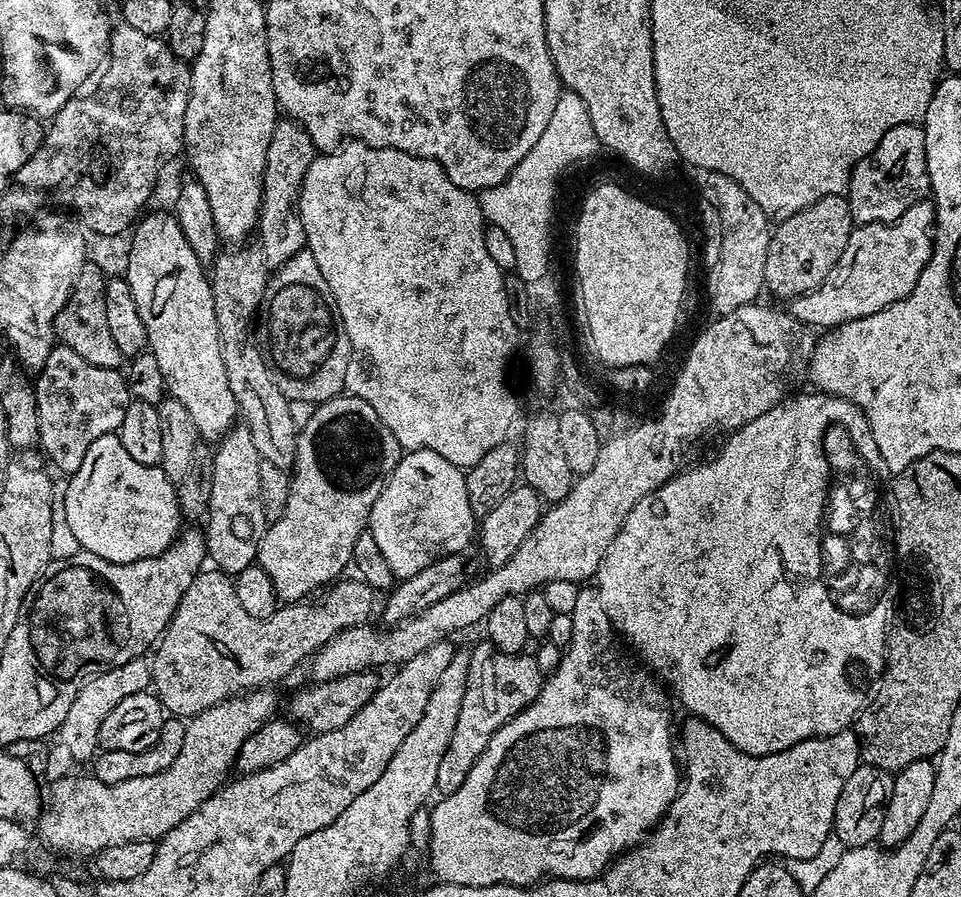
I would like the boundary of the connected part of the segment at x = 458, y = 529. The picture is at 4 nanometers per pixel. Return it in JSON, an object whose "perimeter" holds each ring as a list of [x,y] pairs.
{"perimeter":[[[414,449],[401,455],[398,466],[388,475],[388,481],[382,486],[382,494],[372,507],[370,531],[374,542],[378,542],[378,550],[382,550],[382,558],[390,566],[393,577],[405,580],[418,570],[426,570],[436,560],[444,556],[455,556],[463,553],[468,543],[473,543],[478,532],[478,517],[473,514],[470,498],[466,494],[466,472],[453,462],[442,458],[430,449]]]}

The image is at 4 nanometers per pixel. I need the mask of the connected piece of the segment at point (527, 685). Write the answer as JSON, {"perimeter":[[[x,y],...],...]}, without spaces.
{"perimeter":[[[490,642],[483,643],[471,649],[470,674],[466,678],[466,698],[462,698],[462,710],[458,710],[458,726],[454,726],[454,738],[450,738],[446,754],[442,754],[442,766],[438,770],[436,786],[444,794],[453,792],[461,782],[458,772],[456,776],[456,768],[465,767],[464,732],[470,731],[471,728],[488,728],[487,730],[501,728],[511,716],[540,697],[540,688],[546,679],[545,673],[538,668],[535,655],[519,652],[506,654]]]}

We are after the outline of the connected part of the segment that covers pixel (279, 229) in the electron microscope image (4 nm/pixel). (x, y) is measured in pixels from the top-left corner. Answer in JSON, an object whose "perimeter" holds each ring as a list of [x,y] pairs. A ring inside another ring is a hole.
{"perimeter":[[[277,119],[270,146],[266,150],[264,167],[264,193],[260,196],[260,219],[258,221],[258,246],[264,251],[264,261],[269,269],[282,267],[291,256],[305,251],[308,239],[300,217],[300,191],[304,188],[306,170],[318,150],[312,145],[310,134],[297,120]]]}

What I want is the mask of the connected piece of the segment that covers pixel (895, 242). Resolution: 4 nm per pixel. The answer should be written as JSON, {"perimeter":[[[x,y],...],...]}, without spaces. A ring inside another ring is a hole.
{"perimeter":[[[928,198],[910,206],[902,218],[889,224],[853,227],[846,250],[842,250],[842,258],[838,258],[831,276],[816,291],[792,299],[792,316],[813,329],[831,330],[851,320],[878,314],[878,310],[906,298],[930,258],[933,231],[934,209]]]}

